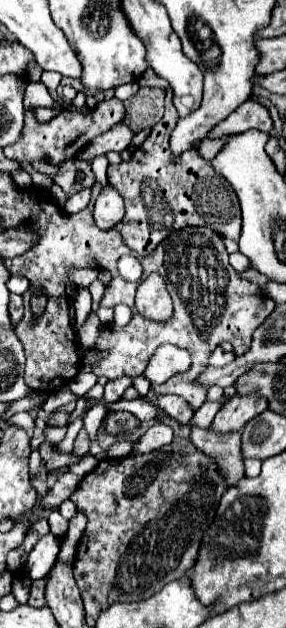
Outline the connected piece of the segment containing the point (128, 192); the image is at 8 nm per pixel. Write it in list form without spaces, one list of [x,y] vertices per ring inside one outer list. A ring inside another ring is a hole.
[[[171,88],[165,96],[165,114],[159,124],[153,126],[149,138],[133,152],[127,162],[109,166],[107,178],[109,184],[121,194],[125,202],[125,216],[117,222],[123,242],[137,254],[147,256],[167,234],[181,230],[185,226],[209,226],[225,238],[239,240],[241,236],[241,210],[237,194],[231,184],[217,174],[199,154],[199,142],[175,158],[169,148],[171,130],[175,128],[179,116],[173,106]]]

